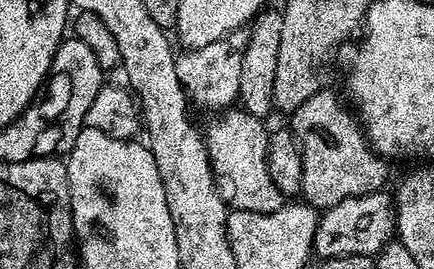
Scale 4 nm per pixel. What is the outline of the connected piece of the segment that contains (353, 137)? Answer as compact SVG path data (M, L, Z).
M322 89L307 97L288 116L288 126L301 146L303 157L301 195L310 207L324 209L347 201L347 197L370 195L382 190L389 179L390 164L369 146L360 118L342 99L335 92Z

